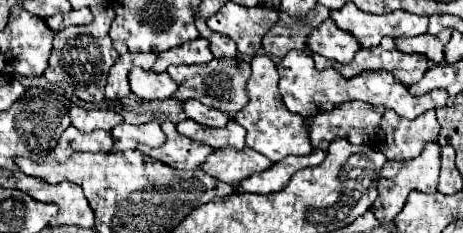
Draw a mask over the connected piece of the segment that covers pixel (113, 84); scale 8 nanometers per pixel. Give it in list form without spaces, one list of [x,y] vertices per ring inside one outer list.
[[[125,53],[117,59],[117,63],[111,67],[109,71],[109,79],[107,79],[107,87],[105,87],[105,97],[109,101],[117,101],[123,97],[131,95],[131,87],[129,87],[129,71],[135,65],[147,67],[151,69],[155,63],[157,55],[155,53]]]

